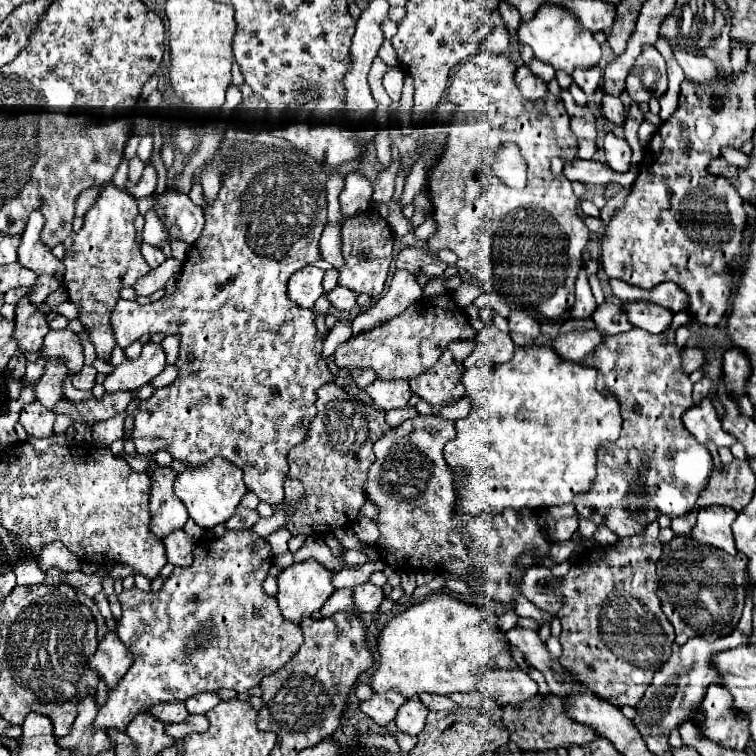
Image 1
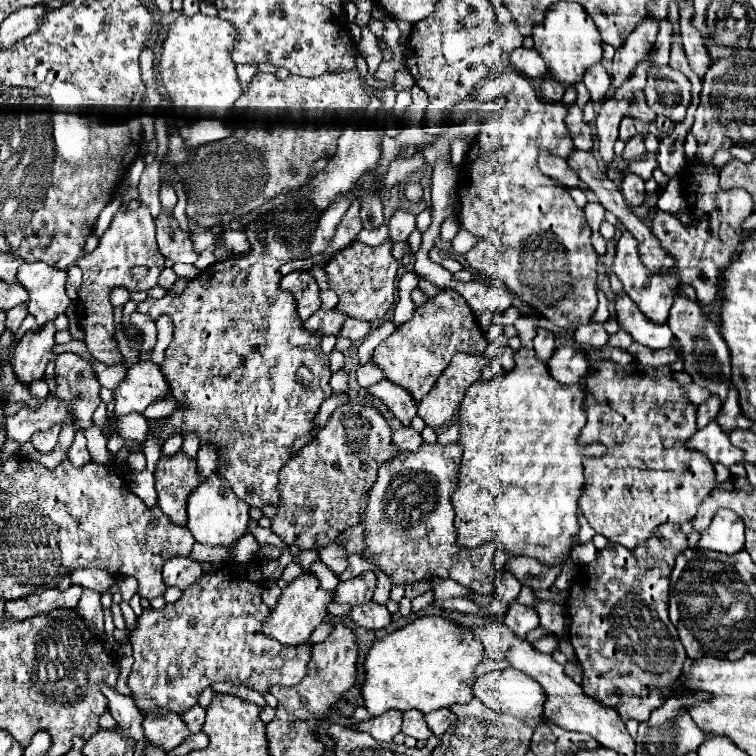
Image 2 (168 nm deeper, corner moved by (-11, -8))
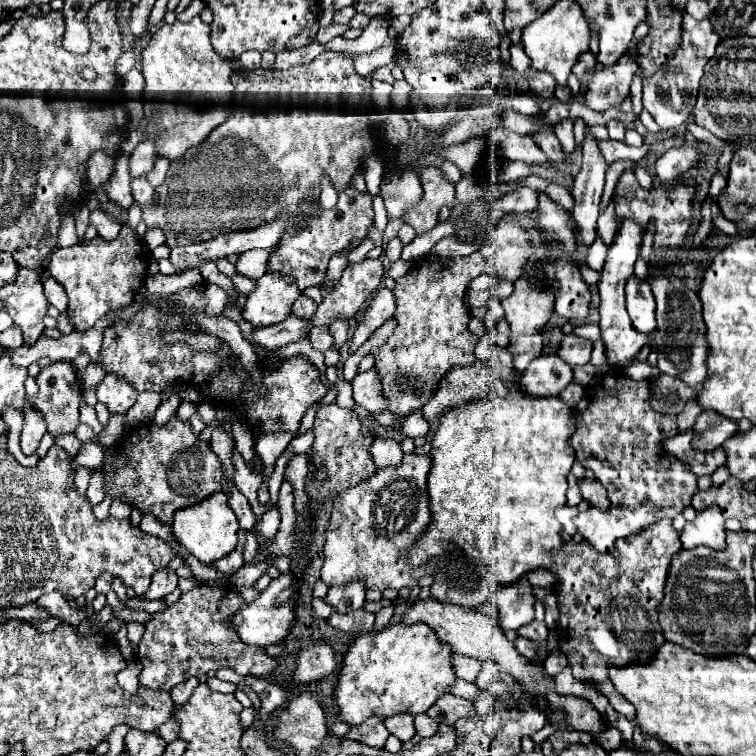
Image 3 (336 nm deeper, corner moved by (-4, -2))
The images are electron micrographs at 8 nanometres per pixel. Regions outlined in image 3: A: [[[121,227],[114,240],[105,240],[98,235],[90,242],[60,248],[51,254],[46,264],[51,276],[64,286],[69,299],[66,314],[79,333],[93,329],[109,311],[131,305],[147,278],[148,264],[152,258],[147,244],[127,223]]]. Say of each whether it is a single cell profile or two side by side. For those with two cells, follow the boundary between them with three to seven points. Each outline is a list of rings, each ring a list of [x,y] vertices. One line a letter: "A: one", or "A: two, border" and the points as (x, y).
A: one

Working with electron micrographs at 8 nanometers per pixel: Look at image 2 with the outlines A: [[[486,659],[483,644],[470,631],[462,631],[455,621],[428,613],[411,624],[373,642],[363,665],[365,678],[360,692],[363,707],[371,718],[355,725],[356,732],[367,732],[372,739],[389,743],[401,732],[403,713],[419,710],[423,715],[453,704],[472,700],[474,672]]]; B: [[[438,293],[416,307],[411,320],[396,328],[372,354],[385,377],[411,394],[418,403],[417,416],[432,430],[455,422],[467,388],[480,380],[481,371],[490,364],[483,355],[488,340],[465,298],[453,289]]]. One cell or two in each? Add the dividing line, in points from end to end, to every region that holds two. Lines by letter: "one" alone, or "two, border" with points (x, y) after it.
A: two, border (402, 713), (396, 709), (387, 709), (383, 713), (371, 717)
B: two, border (482, 355), (456, 352), (418, 403)

